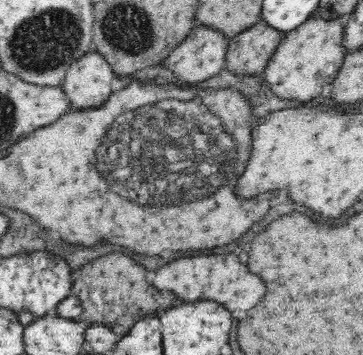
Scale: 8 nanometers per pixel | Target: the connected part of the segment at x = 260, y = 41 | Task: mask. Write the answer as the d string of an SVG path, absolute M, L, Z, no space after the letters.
M260 19L248 29L229 38L225 68L242 75L262 74L278 49L283 34Z

